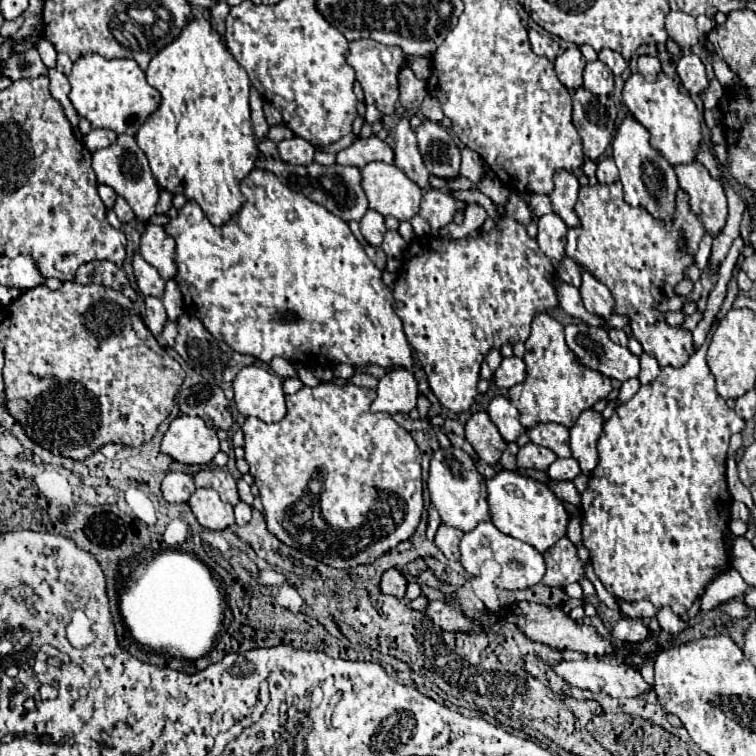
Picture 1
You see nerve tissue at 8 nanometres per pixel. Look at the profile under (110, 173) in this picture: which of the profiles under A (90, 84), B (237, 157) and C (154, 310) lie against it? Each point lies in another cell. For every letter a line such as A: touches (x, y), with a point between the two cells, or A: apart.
A: touches (126, 133)
B: touches (147, 162)
C: apart

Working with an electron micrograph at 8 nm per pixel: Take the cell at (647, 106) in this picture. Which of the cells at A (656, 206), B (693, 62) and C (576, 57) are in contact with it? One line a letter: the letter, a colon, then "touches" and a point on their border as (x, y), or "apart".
A: touches (649, 139)
B: touches (684, 88)
C: apart

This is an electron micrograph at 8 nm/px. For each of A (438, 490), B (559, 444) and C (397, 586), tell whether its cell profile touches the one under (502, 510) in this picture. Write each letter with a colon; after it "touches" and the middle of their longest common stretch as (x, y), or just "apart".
A: touches (487, 499)
B: apart
C: apart

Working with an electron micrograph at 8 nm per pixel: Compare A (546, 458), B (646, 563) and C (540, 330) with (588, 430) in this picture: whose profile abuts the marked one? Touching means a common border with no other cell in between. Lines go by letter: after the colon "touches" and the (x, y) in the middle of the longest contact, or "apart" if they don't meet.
A: apart
B: touches (597, 449)
C: touches (579, 415)

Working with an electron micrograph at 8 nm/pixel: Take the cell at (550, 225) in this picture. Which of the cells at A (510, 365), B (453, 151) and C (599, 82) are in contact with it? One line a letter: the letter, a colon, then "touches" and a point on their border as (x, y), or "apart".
A: apart
B: apart
C: apart

